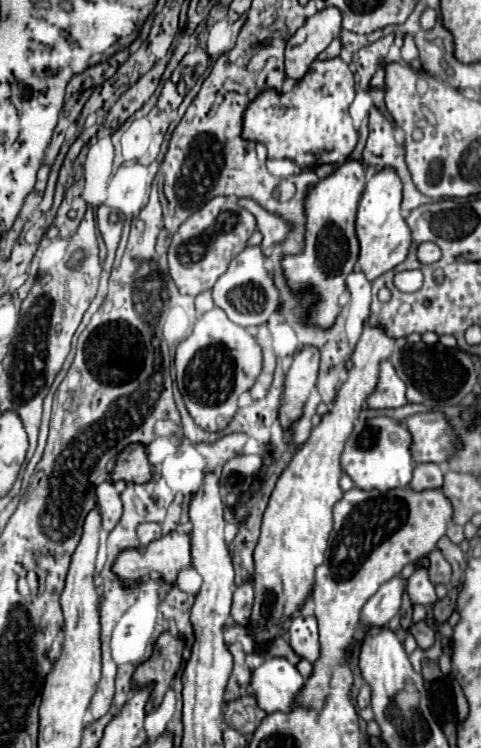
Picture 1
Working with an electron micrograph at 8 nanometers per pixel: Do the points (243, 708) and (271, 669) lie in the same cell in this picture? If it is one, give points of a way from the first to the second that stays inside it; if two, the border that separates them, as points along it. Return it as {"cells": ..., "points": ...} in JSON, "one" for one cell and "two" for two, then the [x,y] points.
{"cells":"two","points":[[251,694],[257,700],[259,707],[263,709],[265,713],[268,714]]}

